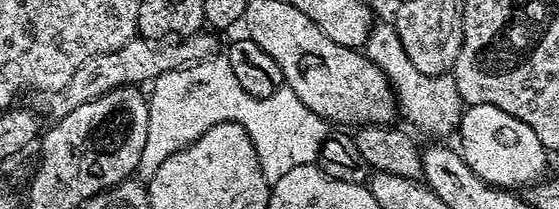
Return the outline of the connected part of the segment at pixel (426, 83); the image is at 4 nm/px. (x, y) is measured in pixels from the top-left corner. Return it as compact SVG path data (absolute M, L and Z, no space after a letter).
M378 23L365 45L365 53L385 74L394 87L394 93L400 102L403 116L411 124L435 134L445 136L460 127L465 105L459 96L458 84L451 74L434 75L419 72L403 51L396 27L392 23Z

